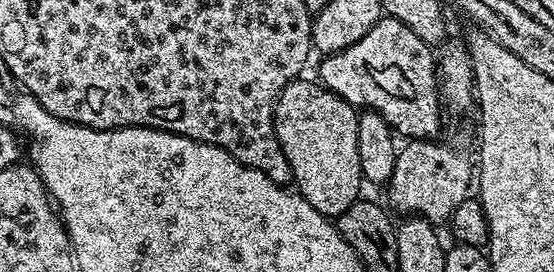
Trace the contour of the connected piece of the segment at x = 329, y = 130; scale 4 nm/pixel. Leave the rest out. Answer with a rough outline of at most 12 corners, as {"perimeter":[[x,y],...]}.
{"perimeter":[[288,82],[275,136],[296,189],[336,218],[362,197],[358,111]]}

